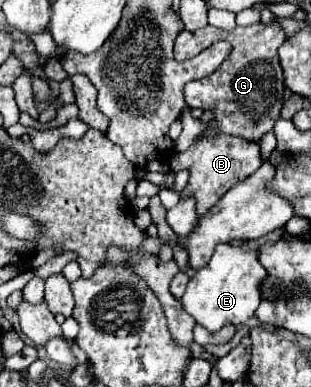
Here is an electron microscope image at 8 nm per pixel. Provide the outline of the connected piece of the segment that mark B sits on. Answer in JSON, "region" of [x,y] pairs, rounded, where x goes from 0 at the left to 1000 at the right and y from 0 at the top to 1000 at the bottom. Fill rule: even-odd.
{"region":[[[669,349],[669,354],[650,354],[617,380],[605,380],[598,390],[566,395],[559,411],[547,416],[547,432],[559,442],[579,442],[579,437],[611,442],[611,468],[592,483],[585,509],[617,504],[630,514],[637,556],[656,556],[662,545],[675,545],[675,535],[688,535],[688,525],[701,514],[714,514],[714,504],[733,488],[746,488],[746,478],[785,468],[836,426],[842,426],[836,375],[810,370],[797,359],[752,354],[752,349]]]}

